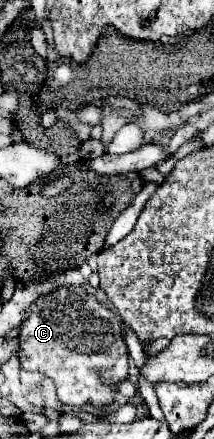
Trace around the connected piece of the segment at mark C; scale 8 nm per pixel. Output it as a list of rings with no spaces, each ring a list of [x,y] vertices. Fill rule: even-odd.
[[[80,285],[58,287],[38,297],[28,309],[20,325],[20,365],[26,371],[38,371],[56,385],[58,399],[64,405],[82,407],[92,403],[102,409],[112,405],[116,385],[128,379],[128,347],[122,337],[120,319],[102,305],[94,293],[86,293]]]

